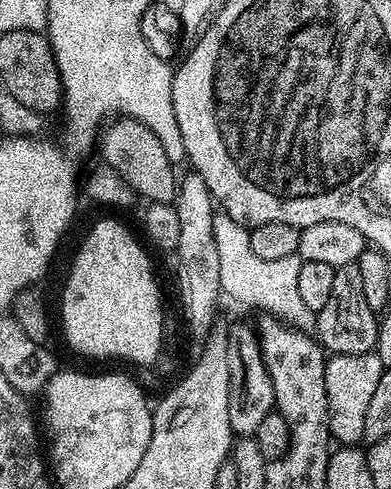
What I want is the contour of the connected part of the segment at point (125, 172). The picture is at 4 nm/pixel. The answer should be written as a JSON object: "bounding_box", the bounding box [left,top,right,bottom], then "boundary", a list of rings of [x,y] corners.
{"bounding_box":[98,116,178,202],"boundary":[[[119,116],[109,120],[99,134],[98,153],[99,149],[99,160],[114,171],[118,171],[118,175],[122,175],[122,179],[126,179],[130,188],[145,202],[175,202],[178,173],[170,163],[158,135],[154,135],[150,127],[146,127],[140,121],[135,121],[133,117]]]}

